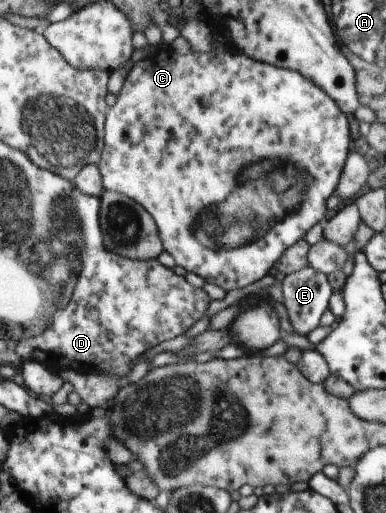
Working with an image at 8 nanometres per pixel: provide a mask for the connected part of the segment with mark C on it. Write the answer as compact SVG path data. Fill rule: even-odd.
M168 46L163 50L153 50L149 56L145 56L144 60L135 62L125 75L121 89L116 94L115 104L109 107L109 114L105 116L103 152L96 165L105 191L119 192L127 196L151 215L158 230L162 250L171 255L174 264L181 266L187 273L196 274L205 282L216 284L226 293L228 290L253 284L267 275L267 270L275 266L277 259L284 254L284 251L299 240L315 222L323 218L325 200L333 194L339 183L344 168L343 162L347 156L347 146L349 146L349 132L347 132L347 120L343 112L337 108L332 97L325 96L323 90L317 88L313 81L305 80L301 74L257 62L245 56L244 53L239 54L230 50L224 54L190 51L181 55L176 54ZM259 158L285 158L289 162L277 164L277 160L263 160L259 162L259 166L257 164L249 166L249 162L255 162ZM233 188L237 188L237 200L229 202L229 192L233 192Z

